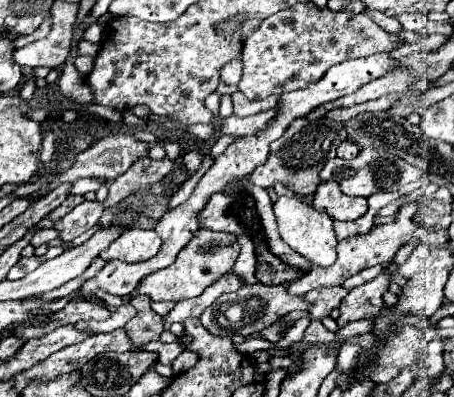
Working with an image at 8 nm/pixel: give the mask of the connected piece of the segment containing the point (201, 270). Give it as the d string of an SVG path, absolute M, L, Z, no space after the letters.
M198 229L194 237L188 241L188 245L178 253L174 265L166 269L158 269L156 273L150 273L144 281L138 285L138 293L148 295L152 301L182 301L190 297L198 297L212 281L216 281L220 275L228 273L240 253L236 235L232 233L218 233L210 229Z

